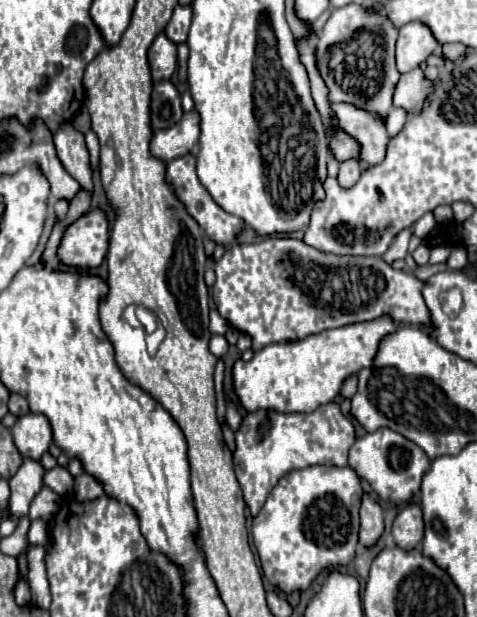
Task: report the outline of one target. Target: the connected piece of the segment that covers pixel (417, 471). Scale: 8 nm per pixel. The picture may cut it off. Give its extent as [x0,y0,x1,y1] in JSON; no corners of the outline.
[349,427,431,505]

